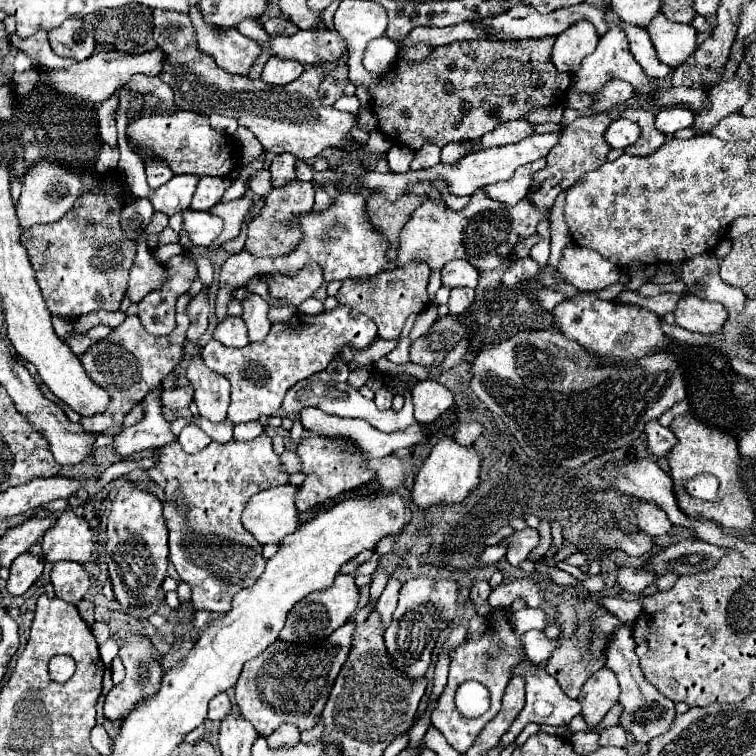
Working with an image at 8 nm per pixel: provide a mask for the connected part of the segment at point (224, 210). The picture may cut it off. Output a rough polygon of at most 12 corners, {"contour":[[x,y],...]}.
{"contour":[[239,197],[215,205],[209,213],[221,217],[225,227],[215,239],[217,249],[223,241],[239,235],[251,217],[253,199]]}

